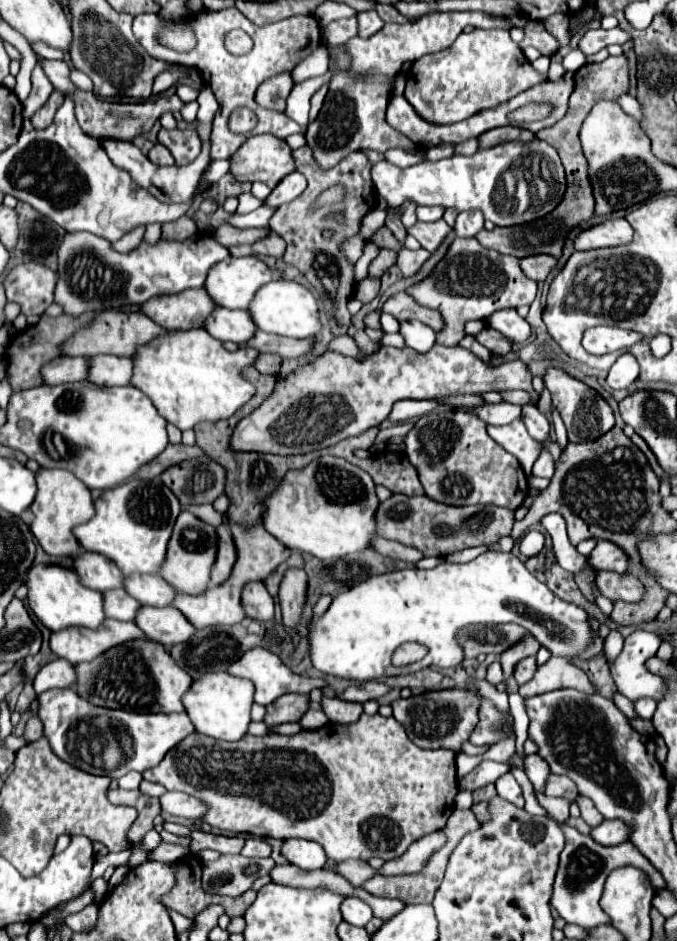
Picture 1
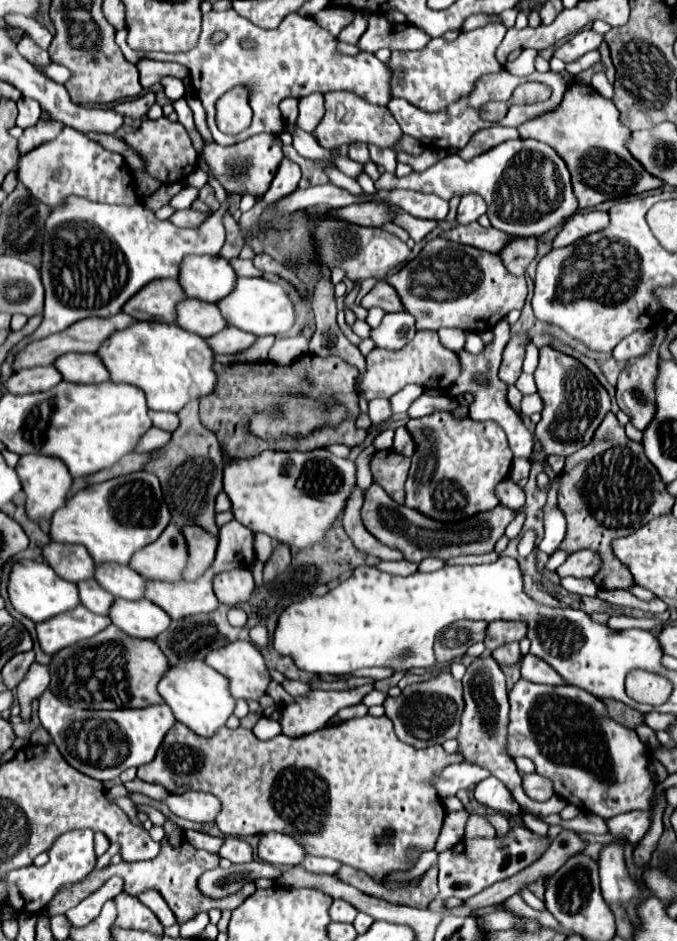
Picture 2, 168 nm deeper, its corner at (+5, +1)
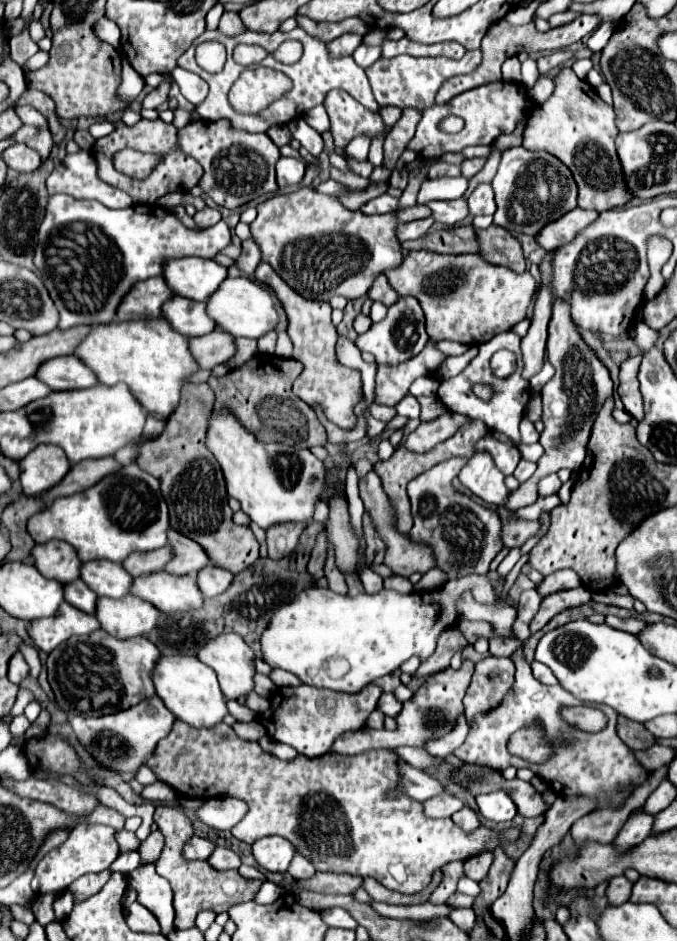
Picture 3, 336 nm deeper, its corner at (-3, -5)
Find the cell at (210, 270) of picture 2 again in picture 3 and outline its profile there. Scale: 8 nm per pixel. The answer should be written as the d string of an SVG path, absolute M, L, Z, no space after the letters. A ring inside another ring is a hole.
M181 258L167 262L163 266L163 276L173 294L207 302L209 296L213 296L213 292L227 278L227 268L215 260Z

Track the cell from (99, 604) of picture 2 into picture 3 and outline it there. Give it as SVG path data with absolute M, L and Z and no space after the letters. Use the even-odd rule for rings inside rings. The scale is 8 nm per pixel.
M81 580L65 584L65 600L87 614L95 614L97 594L93 594L93 590L89 590L89 586L85 586L85 582Z

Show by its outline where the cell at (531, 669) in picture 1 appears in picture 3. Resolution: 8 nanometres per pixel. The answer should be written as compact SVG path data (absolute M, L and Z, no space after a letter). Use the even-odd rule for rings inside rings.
M493 638L491 642L489 642L489 652L493 654L493 656L497 656L497 658L511 658L511 654L515 652L515 650L519 650L521 648L521 640L517 640L517 638Z

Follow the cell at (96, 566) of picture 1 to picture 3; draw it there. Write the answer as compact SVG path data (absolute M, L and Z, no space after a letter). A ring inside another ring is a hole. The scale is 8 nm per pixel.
M51 540L49 544L37 544L31 554L35 558L37 570L45 578L53 578L61 584L81 578L83 562L79 560L77 550L73 550L73 546L67 542Z

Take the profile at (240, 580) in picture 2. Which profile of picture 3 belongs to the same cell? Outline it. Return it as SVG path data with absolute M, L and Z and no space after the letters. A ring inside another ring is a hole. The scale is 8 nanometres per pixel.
M205 566L205 568L197 574L197 586L201 588L201 592L203 592L205 598L215 598L215 596L223 594L225 590L229 590L233 578L235 578L235 576L233 576L229 570Z

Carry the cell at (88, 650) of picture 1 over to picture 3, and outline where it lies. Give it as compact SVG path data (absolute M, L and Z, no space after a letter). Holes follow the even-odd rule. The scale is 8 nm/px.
M65 602L53 618L39 618L39 620L31 622L29 636L39 650L53 652L67 638L79 636L79 634L91 634L99 628L101 628L101 624L97 622L97 618L93 618L91 614L85 614Z

